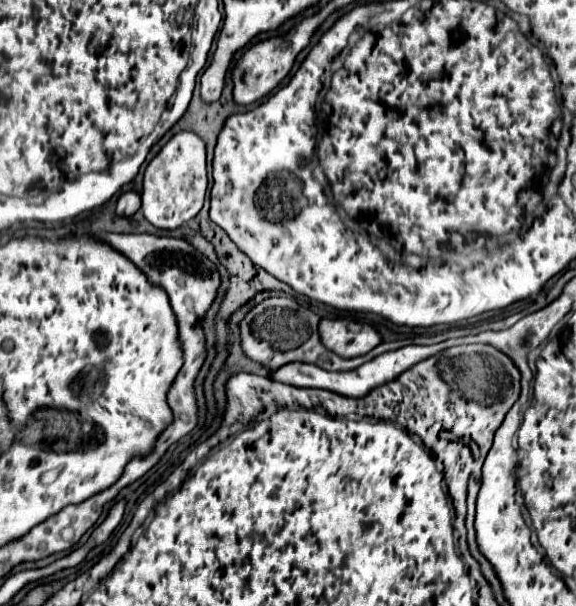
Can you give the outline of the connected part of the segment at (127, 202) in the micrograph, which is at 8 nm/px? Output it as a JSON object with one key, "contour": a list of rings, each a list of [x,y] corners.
{"contour":[[[127,191],[117,201],[117,215],[131,217],[135,211],[139,211],[139,207],[141,207],[141,195],[135,191]]]}

